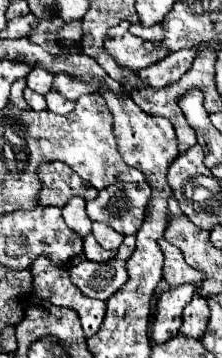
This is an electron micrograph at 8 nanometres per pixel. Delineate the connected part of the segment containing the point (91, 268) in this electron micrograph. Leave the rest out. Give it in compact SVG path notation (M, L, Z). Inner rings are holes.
M127 235L123 245L117 249L117 257L103 261L97 265L95 261L81 261L79 265L71 267L71 281L93 299L107 301L113 293L117 293L127 283L127 269L125 263L135 249L135 237Z

